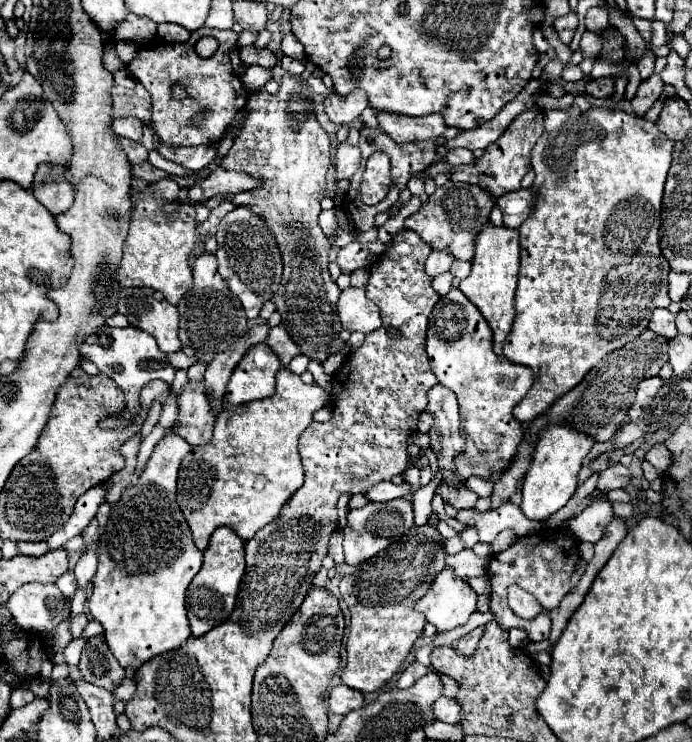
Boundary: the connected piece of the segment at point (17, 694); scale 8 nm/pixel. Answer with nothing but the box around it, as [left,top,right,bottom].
[11,687,35,709]

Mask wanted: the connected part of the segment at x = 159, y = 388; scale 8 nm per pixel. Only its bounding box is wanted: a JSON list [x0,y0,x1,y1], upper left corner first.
[139,381,169,419]

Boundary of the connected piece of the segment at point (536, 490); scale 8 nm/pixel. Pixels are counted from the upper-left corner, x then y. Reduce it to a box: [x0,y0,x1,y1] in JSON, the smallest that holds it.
[521,427,593,521]

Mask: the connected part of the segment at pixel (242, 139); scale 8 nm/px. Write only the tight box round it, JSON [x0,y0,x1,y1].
[207,77,345,363]

